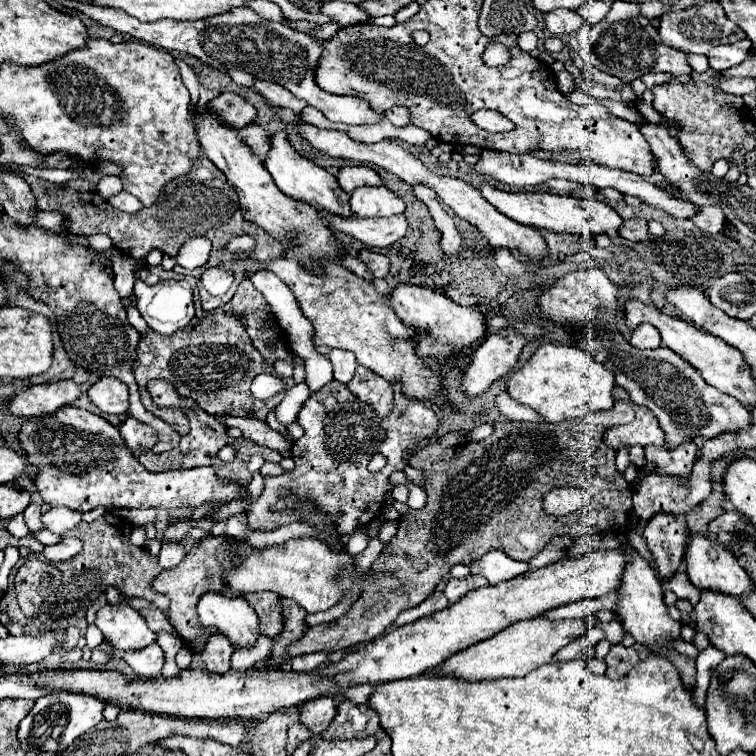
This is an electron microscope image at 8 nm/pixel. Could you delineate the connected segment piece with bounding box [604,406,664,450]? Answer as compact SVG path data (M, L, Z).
M634 406L636 420L626 426L614 426L604 434L604 440L614 450L630 448L630 446L662 446L664 444L664 430L660 428L656 416L644 406Z

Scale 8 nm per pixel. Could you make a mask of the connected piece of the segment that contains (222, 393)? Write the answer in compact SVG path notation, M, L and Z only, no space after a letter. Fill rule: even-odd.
M212 314L206 318L192 318L186 328L180 328L172 336L162 336L148 330L138 346L138 358L134 362L134 376L142 394L146 408L154 408L146 386L150 380L162 378L172 382L182 398L192 398L208 414L228 414L228 416L254 416L266 420L268 412L278 406L278 402L260 402L252 396L250 384L262 374L274 374L274 368L266 364L262 354L254 348L242 316L236 314Z

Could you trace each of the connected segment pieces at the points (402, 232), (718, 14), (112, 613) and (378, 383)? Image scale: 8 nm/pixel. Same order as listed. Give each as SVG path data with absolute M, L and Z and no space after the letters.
M326 214L332 228L346 232L360 240L368 248L388 248L390 244L398 242L406 236L408 220L404 214L390 216L390 218L340 218Z
M704 4L704 6L688 8L684 12L668 12L660 18L658 32L660 32L660 38L664 40L664 44L682 48L692 54L708 54L708 50L712 46L730 44L730 42L738 42L738 40L746 38L744 32L740 32L740 28L736 28L736 24L732 24L732 20L728 20L728 16L724 16L724 10L720 8L720 4Z
M120 596L116 604L106 602L96 614L96 626L104 638L118 650L138 650L156 642L156 634L148 630L144 618L128 604L126 596Z
M358 364L354 378L348 382L348 388L382 416L392 410L392 386L388 380L376 376L372 370Z

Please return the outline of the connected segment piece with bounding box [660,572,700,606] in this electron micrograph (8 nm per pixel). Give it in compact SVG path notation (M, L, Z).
M676 572L674 576L664 578L664 580L660 580L660 582L662 582L664 590L672 590L678 598L686 598L692 606L698 604L698 600L700 600L700 590L688 580L688 574L686 574L686 572Z

